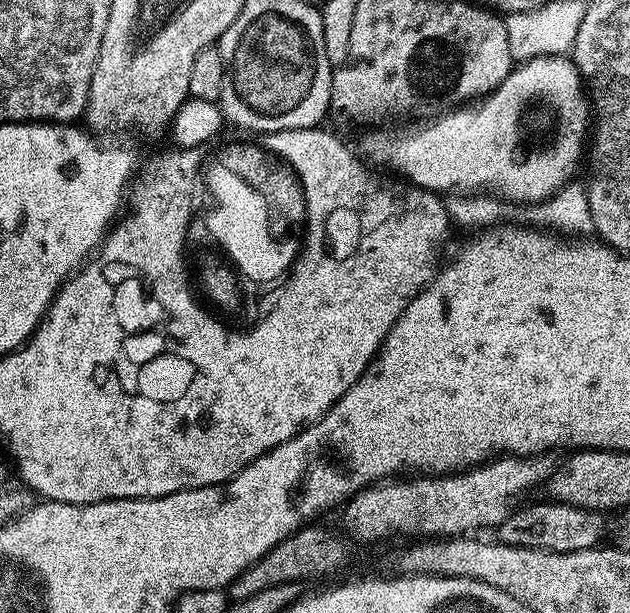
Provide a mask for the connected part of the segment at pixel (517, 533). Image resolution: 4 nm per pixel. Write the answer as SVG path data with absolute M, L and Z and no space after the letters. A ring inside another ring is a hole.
M545 502L546 504L530 504L520 506L496 529L497 539L501 543L513 548L534 548L537 552L579 552L589 548L597 548L603 543L602 535L607 535L607 517L601 512L593 512L587 508L577 508L557 502Z

